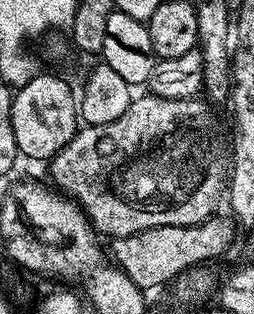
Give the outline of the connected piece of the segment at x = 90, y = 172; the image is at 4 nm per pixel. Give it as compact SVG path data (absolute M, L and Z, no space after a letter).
M143 95L136 101L133 99L118 118L105 124L81 127L71 142L50 161L51 183L63 195L75 200L97 233L108 235L108 238L138 234L154 226L190 226L210 220L229 183L230 140L224 137L216 108L204 98L187 100Z

